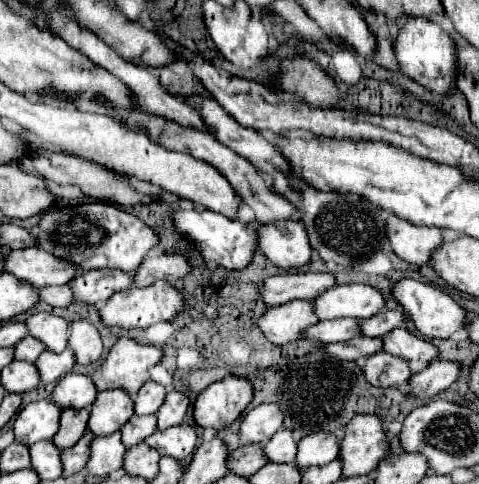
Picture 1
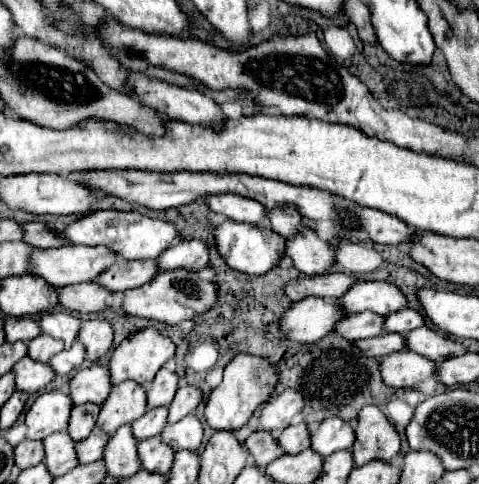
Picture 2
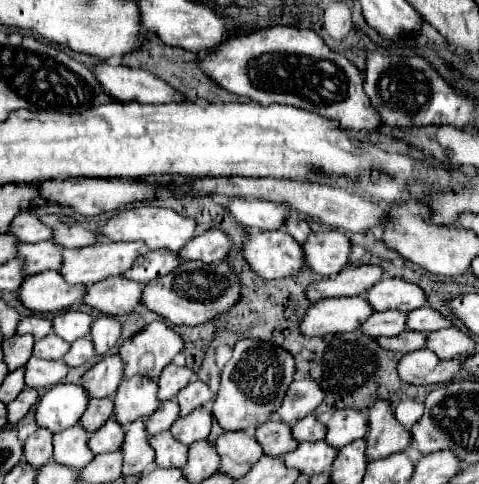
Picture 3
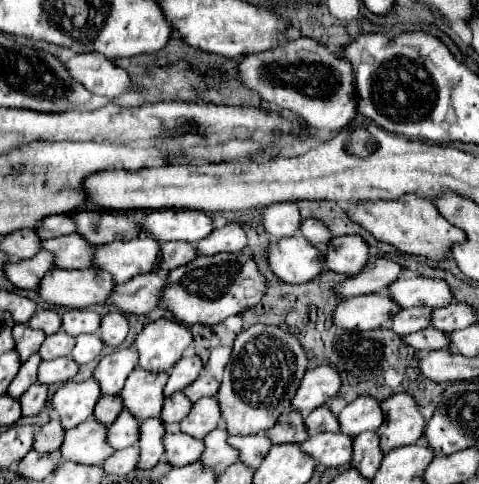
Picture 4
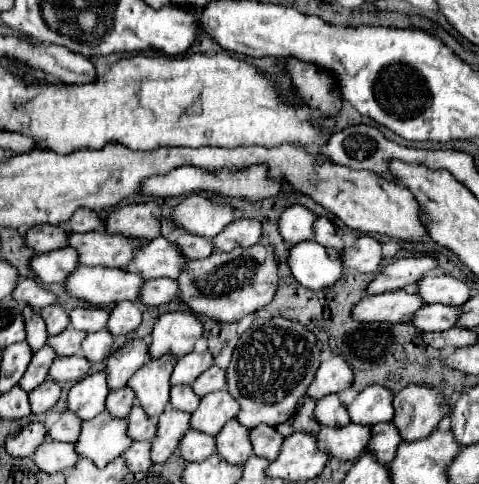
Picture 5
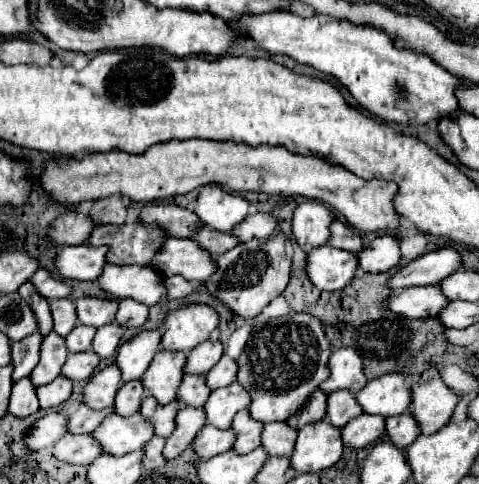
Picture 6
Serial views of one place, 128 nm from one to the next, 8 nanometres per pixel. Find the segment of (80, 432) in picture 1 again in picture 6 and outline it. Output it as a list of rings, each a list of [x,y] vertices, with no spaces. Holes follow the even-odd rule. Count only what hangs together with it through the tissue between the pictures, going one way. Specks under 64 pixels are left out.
[[[130,380],[126,384],[122,384],[120,392],[116,394],[116,414],[120,416],[132,416],[136,412],[140,412],[140,404],[144,398],[144,384],[142,380]]]

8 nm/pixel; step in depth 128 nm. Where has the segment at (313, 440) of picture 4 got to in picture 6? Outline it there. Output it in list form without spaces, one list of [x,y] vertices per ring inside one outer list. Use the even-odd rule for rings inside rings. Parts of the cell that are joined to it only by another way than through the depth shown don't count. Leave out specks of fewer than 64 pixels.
[[[360,414],[358,418],[352,418],[344,430],[342,430],[342,440],[348,448],[366,448],[380,440],[384,436],[384,418],[374,416],[374,414]]]

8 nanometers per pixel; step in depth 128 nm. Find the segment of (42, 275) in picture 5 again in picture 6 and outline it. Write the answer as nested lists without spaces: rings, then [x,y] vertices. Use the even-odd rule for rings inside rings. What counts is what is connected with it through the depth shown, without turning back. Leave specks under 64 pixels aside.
[[[64,246],[56,256],[58,274],[74,280],[98,280],[106,260],[108,246]]]

